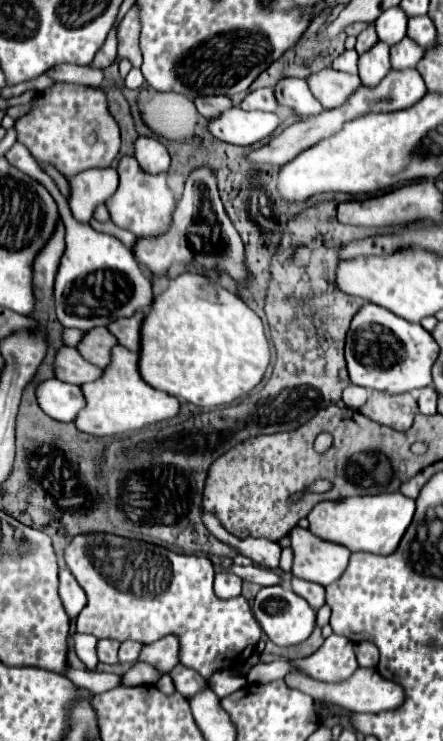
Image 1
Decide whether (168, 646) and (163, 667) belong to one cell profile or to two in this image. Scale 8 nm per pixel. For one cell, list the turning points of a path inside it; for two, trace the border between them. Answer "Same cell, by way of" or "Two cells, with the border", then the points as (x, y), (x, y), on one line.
Same cell, by way of (166, 657)

